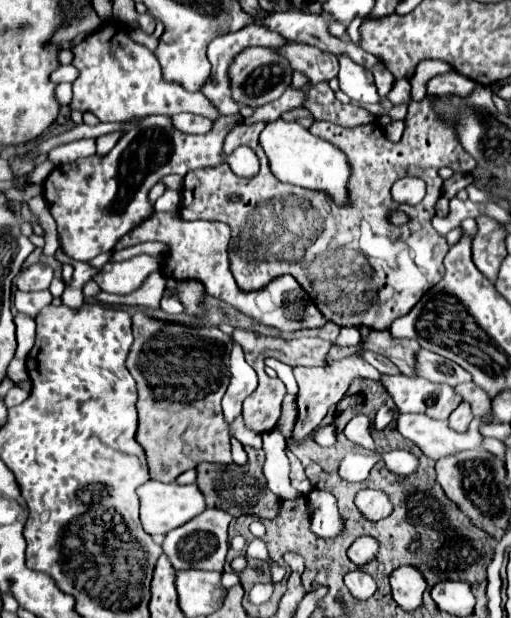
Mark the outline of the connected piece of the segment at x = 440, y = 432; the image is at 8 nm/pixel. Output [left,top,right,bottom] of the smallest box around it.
[397,414,483,460]

